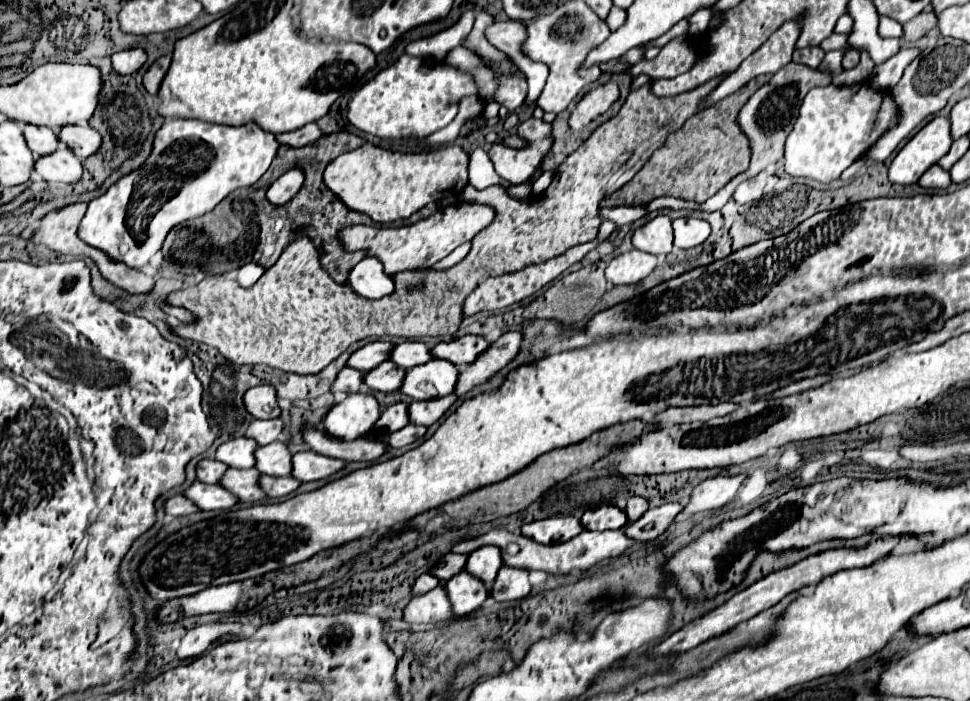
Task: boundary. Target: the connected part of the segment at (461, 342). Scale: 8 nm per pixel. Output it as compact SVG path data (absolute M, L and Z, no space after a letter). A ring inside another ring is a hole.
M464 335L448 343L438 343L432 349L432 355L446 359L458 367L466 367L468 363L474 363L486 349L490 347L490 341L486 341L480 335Z

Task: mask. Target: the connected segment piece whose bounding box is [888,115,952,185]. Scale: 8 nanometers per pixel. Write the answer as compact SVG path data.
M936 115L928 125L924 125L894 157L888 179L898 185L918 183L920 175L938 163L950 149L950 121Z

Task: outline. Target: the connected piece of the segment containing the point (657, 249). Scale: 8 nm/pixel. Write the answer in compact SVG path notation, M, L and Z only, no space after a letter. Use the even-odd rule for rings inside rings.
M666 215L654 217L650 223L634 231L632 243L636 249L652 253L652 255L668 255L672 251L672 221Z

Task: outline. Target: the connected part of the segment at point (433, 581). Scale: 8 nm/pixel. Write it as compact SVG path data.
M426 573L426 575L420 575L418 579L416 579L416 583L414 583L414 587L412 587L412 593L428 593L428 591L432 591L436 585L438 585L440 581L434 577L434 575L430 575L430 573Z

